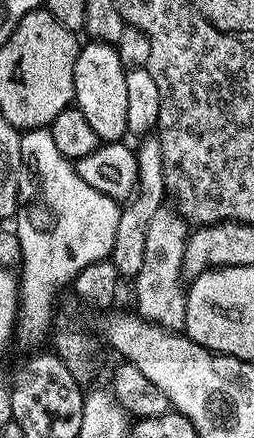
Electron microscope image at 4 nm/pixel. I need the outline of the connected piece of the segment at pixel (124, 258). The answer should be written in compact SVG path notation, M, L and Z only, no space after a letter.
M146 136L136 146L138 156L138 188L133 198L121 207L116 224L116 240L108 247L109 261L113 262L116 272L126 280L132 280L144 265L144 243L148 237L148 224L152 216L167 201L166 185L164 184L163 157L160 156L160 144L157 137Z

